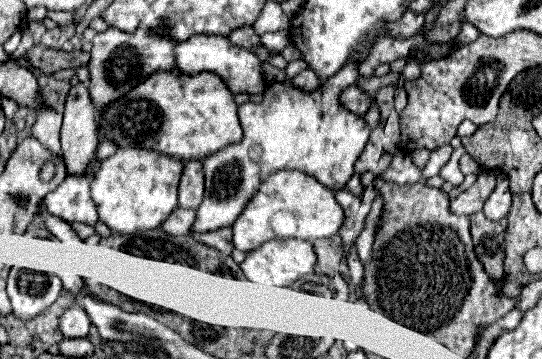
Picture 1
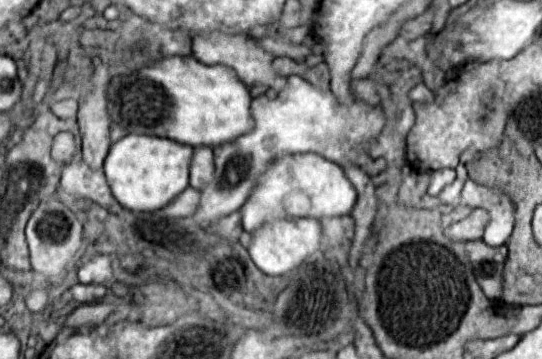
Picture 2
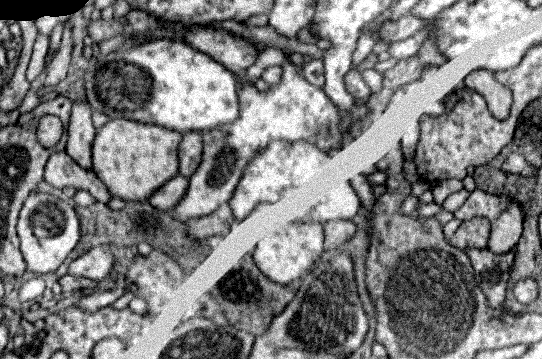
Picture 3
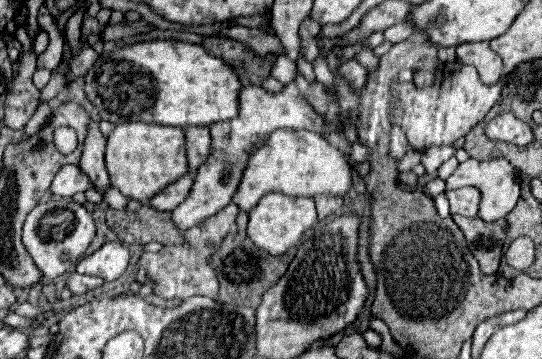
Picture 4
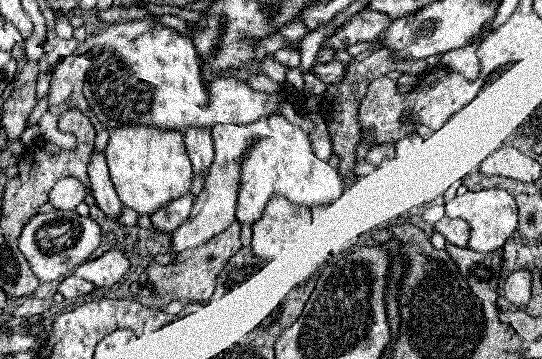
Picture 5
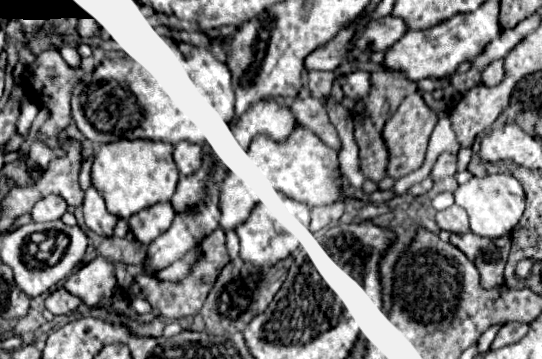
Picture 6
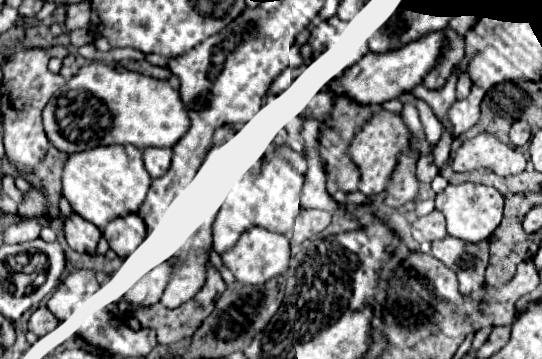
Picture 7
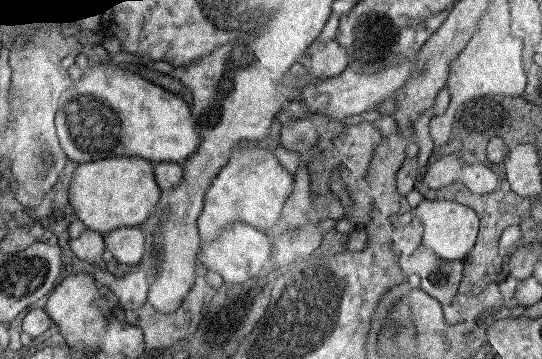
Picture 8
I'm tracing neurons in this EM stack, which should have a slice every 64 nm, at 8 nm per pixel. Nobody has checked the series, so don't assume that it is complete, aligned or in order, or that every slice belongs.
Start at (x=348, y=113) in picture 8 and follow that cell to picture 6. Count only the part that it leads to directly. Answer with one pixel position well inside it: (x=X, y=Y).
(x=434, y=53)

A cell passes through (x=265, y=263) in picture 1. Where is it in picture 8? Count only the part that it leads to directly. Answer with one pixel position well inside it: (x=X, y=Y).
(x=239, y=253)

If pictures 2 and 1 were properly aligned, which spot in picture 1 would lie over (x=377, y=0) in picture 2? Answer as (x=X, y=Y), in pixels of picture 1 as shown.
(x=356, y=3)

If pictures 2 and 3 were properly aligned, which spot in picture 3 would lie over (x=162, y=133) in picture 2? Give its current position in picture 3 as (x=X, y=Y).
(x=150, y=118)

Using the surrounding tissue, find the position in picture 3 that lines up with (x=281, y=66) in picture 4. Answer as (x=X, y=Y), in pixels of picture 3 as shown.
(x=277, y=73)

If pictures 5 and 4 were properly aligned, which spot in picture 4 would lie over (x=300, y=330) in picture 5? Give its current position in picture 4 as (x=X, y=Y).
(x=283, y=291)

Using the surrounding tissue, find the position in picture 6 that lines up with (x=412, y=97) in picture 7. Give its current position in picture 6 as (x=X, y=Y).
(x=440, y=83)

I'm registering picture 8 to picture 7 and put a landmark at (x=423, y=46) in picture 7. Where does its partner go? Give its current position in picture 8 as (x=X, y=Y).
(x=407, y=60)

